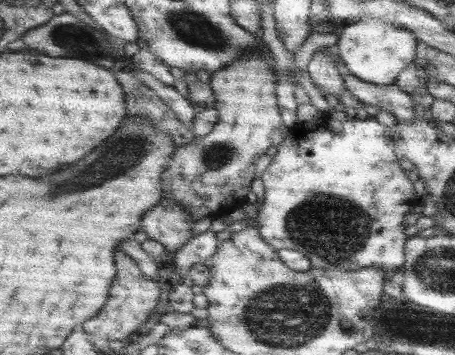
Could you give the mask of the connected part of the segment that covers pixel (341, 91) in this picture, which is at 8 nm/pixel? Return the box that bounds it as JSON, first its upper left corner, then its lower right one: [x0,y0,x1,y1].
[308,48,348,96]

